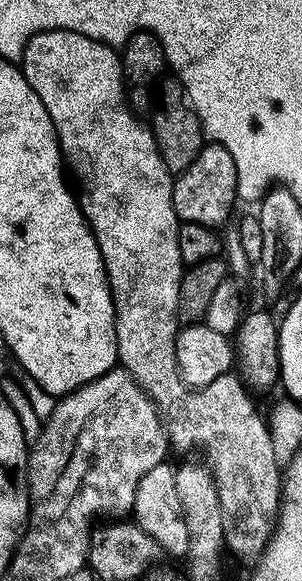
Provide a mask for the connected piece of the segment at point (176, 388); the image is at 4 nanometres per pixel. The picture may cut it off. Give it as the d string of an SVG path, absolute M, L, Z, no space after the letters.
M47 29L34 34L25 43L22 72L26 83L30 83L38 99L42 99L46 111L50 111L61 150L65 154L77 153L85 157L92 172L92 190L82 208L104 260L108 286L112 288L112 302L116 305L116 356L119 364L143 387L145 395L155 401L171 448L188 449L191 445L197 445L204 449L208 456L206 465L216 481L218 499L224 512L222 524L227 552L234 553L242 561L255 563L264 554L280 517L282 468L274 457L269 422L264 413L262 415L256 410L252 402L253 394L235 372L214 379L214 383L204 389L193 389L180 380L176 358L176 334L180 321L178 287L186 266L178 251L181 222L172 206L174 177L164 166L151 128L136 118L139 116L128 104L120 53L105 41L95 41L81 33Z

